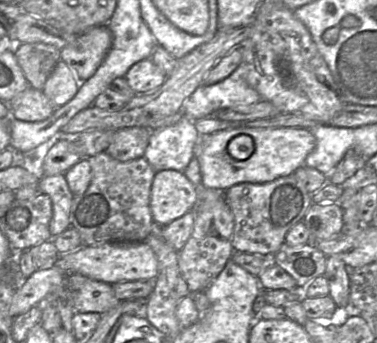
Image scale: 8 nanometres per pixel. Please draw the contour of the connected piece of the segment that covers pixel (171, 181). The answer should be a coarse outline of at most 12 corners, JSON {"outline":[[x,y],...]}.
{"outline":[[181,171],[156,172],[153,222],[166,226],[194,210],[197,189]]}

